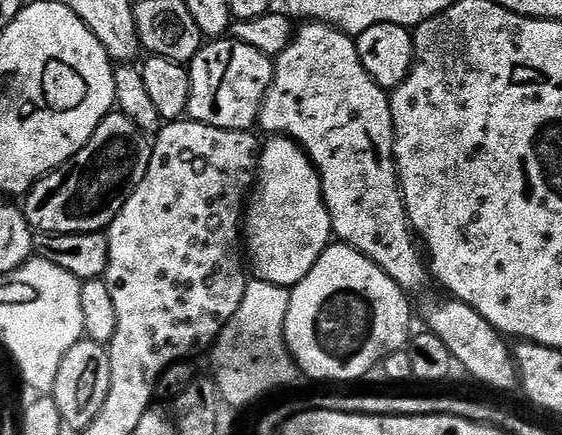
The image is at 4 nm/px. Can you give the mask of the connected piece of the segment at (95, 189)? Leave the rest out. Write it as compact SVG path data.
M112 111L102 118L95 134L64 164L53 172L48 172L41 180L33 183L33 189L23 197L25 220L37 234L79 234L80 232L100 232L108 229L109 223L123 210L127 198L143 182L143 174L147 174L147 166L151 162L153 145L150 137L119 111Z

